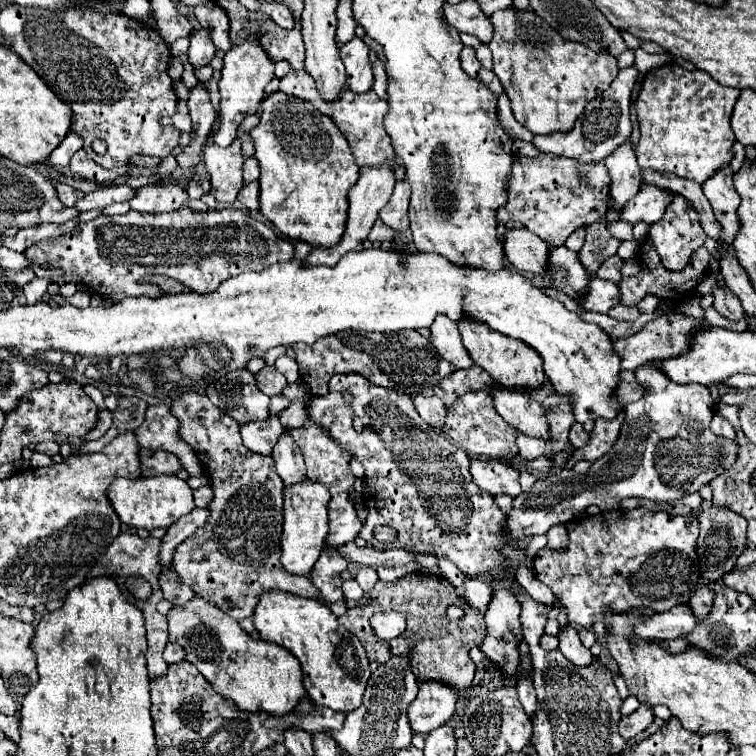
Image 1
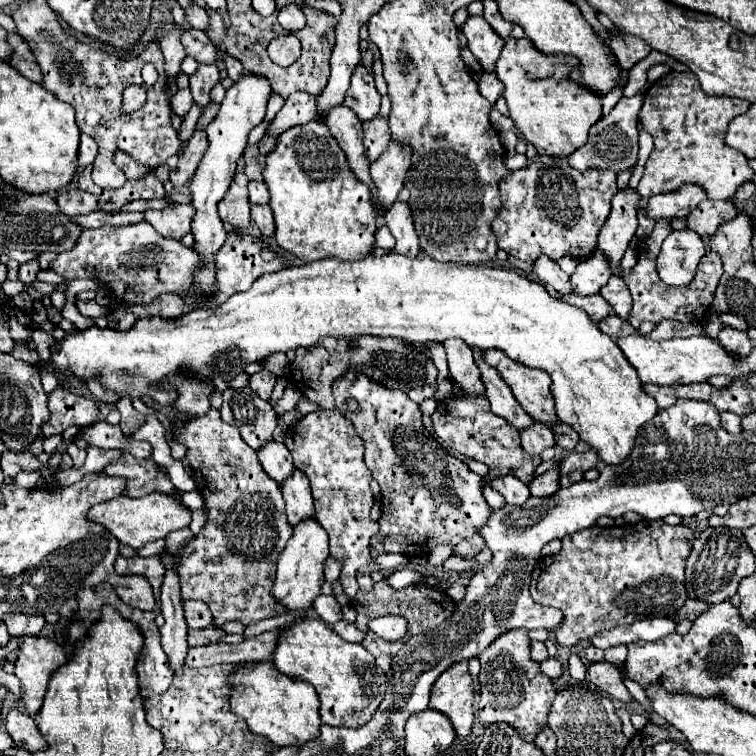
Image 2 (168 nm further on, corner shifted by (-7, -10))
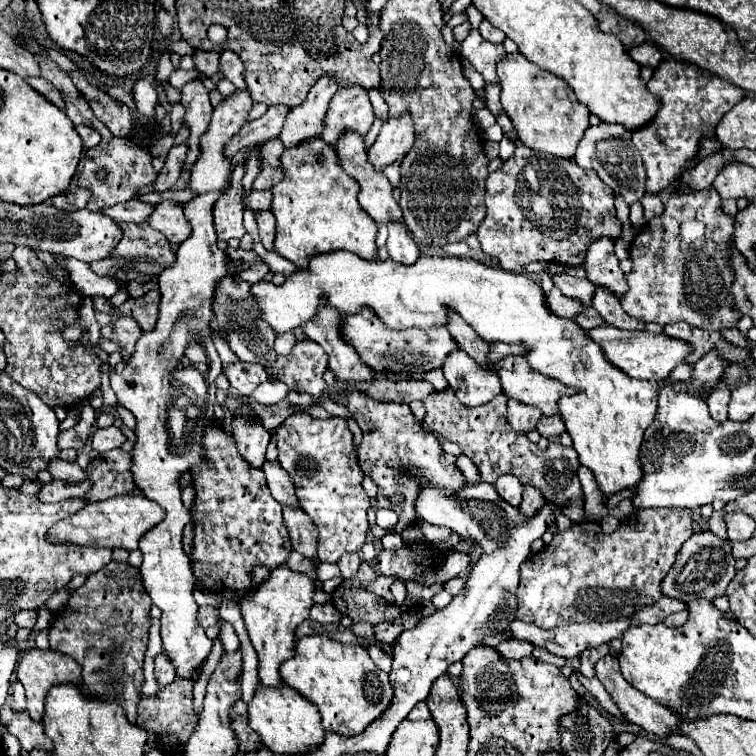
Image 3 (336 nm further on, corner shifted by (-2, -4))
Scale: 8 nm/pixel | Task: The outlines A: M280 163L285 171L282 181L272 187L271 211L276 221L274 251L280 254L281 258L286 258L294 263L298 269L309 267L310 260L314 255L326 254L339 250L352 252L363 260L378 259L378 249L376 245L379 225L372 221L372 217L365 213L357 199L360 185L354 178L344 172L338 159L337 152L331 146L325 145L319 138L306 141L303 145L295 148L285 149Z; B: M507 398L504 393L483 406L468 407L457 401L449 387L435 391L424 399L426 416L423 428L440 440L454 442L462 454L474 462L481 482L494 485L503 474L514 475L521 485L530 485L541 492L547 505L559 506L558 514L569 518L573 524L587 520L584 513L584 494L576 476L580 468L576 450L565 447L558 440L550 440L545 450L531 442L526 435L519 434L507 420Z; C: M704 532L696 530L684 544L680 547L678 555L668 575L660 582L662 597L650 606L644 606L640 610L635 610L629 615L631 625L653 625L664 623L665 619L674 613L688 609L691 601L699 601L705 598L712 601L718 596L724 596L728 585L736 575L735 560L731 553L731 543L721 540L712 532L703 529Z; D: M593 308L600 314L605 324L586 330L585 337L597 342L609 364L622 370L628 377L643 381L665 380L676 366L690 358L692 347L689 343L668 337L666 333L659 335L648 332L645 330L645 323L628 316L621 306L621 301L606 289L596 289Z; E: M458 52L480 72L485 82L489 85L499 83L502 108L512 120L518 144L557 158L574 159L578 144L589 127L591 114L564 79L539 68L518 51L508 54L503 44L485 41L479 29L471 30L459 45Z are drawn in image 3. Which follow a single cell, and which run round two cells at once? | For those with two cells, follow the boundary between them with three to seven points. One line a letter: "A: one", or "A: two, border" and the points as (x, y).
A: one
B: one
C: two, border (662, 597), (667, 596), (682, 601), (687, 606)
D: two, border (605, 324), (608, 323), (621, 329), (644, 329)
E: two, border (507, 53), (496, 65), (496, 74), (499, 82)

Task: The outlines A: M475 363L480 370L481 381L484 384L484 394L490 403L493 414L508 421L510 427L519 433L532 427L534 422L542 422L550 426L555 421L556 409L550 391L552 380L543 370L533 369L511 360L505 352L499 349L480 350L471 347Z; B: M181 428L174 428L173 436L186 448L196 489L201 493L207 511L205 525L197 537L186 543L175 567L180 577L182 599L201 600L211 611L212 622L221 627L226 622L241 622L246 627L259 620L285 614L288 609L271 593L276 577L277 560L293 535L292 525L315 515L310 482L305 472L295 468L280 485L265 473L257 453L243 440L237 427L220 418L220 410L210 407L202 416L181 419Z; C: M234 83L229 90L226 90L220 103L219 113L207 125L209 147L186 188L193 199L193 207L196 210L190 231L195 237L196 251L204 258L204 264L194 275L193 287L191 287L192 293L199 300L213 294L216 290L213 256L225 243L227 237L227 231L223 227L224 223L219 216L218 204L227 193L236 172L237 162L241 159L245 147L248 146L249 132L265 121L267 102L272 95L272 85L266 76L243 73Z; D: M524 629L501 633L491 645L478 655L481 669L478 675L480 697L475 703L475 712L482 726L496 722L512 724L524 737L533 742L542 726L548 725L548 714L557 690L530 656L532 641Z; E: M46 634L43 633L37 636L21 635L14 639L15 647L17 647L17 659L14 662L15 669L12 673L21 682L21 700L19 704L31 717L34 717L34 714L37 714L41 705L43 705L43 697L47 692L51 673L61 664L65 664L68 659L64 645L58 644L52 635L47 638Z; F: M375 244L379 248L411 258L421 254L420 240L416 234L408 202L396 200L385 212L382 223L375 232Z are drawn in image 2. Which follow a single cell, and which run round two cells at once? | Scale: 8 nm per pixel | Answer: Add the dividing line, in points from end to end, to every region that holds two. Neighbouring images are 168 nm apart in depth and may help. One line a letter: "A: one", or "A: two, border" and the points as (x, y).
A: two, border (482, 351), (482, 359), (498, 372), (516, 401), (536, 421)
B: two, border (280, 485), (286, 518), (291, 525)
C: one
D: one
E: one
F: two, border (382, 222), (395, 240), (394, 250)

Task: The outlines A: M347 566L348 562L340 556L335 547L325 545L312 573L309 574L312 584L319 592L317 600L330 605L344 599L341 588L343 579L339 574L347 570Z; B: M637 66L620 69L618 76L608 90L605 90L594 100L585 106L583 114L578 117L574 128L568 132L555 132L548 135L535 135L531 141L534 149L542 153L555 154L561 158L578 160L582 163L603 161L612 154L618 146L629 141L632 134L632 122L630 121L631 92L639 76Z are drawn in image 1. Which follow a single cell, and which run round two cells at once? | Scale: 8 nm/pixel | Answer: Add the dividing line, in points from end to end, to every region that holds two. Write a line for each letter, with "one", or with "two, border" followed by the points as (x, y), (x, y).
A: one
B: one

